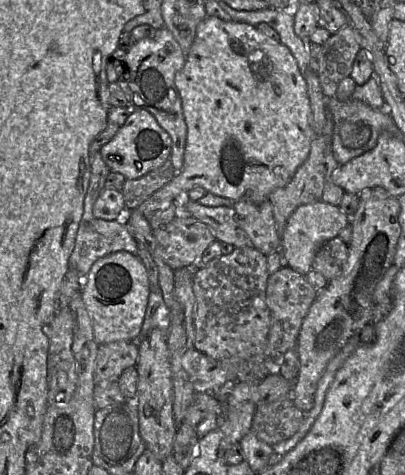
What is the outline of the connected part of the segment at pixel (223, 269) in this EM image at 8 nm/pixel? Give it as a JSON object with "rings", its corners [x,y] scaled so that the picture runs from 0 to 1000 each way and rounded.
{"rings":[[[593,520],[568,535],[523,545],[509,560],[481,566],[477,611],[481,623],[479,731],[523,756],[610,756],[649,741],[669,686],[669,661],[657,638],[664,585],[659,539],[627,520]]]}

